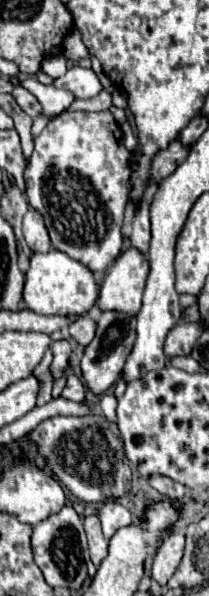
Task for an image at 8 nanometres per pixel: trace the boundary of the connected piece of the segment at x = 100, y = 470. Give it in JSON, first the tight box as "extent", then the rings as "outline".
{"extent":[26,416,132,502],"outline":[[[54,416],[40,422],[26,438],[36,444],[46,466],[76,498],[84,502],[106,502],[130,490],[132,472],[120,442],[118,426],[104,416]]]}

